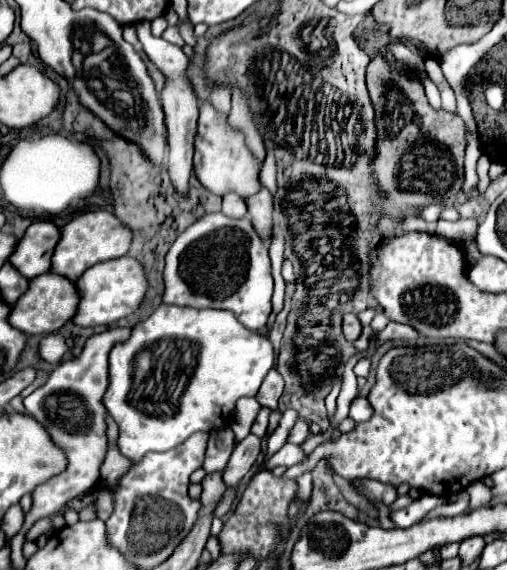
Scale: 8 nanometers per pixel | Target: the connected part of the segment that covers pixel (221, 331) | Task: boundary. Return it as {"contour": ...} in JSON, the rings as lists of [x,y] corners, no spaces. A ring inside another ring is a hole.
{"contour":[[[161,304],[133,328],[127,342],[117,344],[109,354],[109,388],[103,394],[103,404],[119,424],[121,454],[137,462],[147,452],[165,452],[183,444],[195,432],[211,432],[227,426],[237,400],[257,394],[273,360],[275,352],[269,338],[243,328],[233,312]]]}

